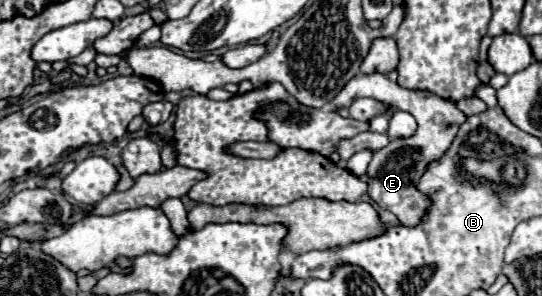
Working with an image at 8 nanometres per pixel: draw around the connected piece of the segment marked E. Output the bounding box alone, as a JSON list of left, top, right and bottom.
[332,72,466,226]

